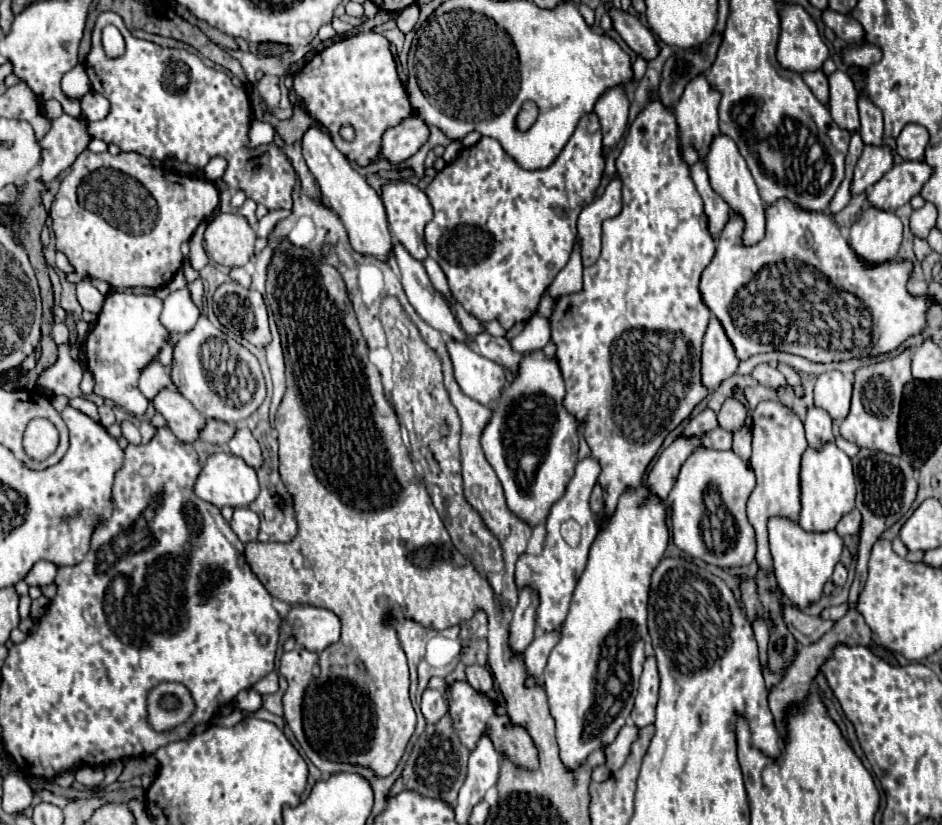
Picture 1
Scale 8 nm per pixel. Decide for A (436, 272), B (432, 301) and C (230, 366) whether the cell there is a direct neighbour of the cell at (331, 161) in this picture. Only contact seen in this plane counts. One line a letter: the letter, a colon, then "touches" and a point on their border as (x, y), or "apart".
A: apart
B: touches (391, 252)
C: apart

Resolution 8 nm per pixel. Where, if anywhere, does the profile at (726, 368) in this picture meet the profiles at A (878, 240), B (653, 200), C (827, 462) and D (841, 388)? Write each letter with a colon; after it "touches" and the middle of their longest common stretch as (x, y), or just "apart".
A: apart
B: touches (700, 355)
C: apart
D: apart

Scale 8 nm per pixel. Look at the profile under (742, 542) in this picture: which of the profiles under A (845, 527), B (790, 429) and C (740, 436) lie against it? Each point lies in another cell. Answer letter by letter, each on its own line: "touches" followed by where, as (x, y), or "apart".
A: apart
B: touches (746, 509)
C: touches (739, 456)

